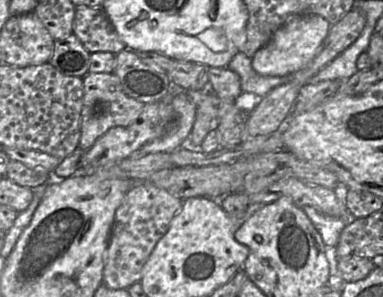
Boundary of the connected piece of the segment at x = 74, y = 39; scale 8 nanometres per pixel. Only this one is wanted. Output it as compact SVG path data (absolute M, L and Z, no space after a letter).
M71 33L64 39L54 41L49 63L63 75L82 78L89 72L90 53L78 37Z

